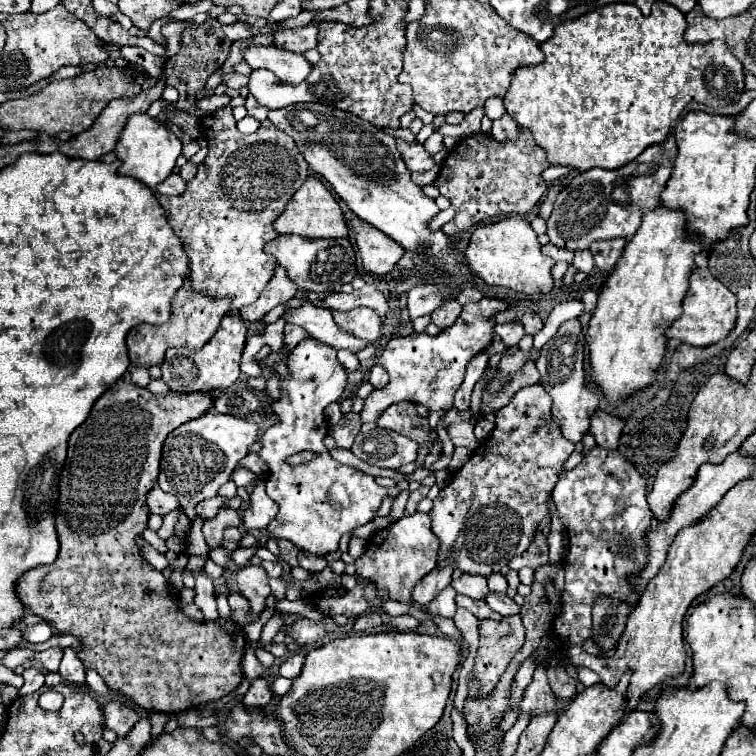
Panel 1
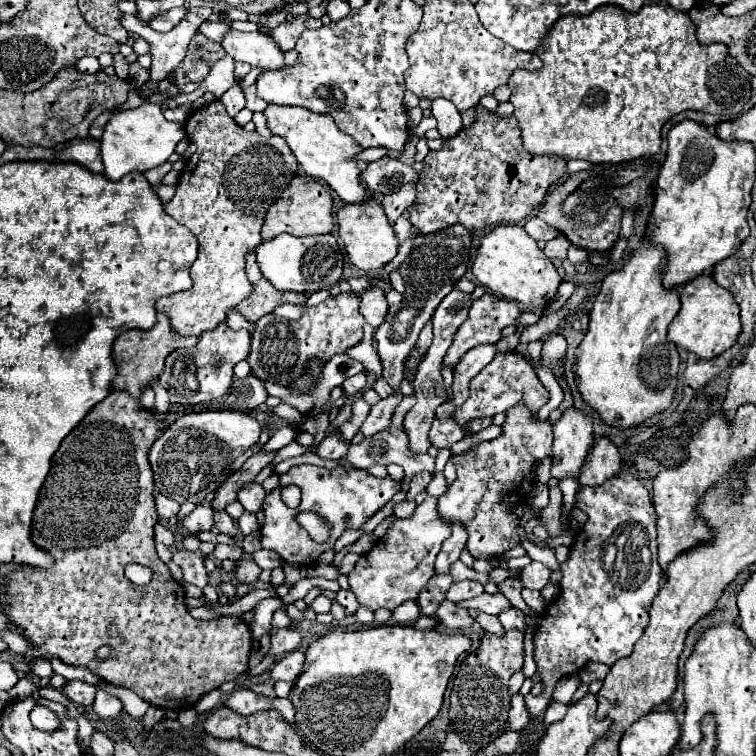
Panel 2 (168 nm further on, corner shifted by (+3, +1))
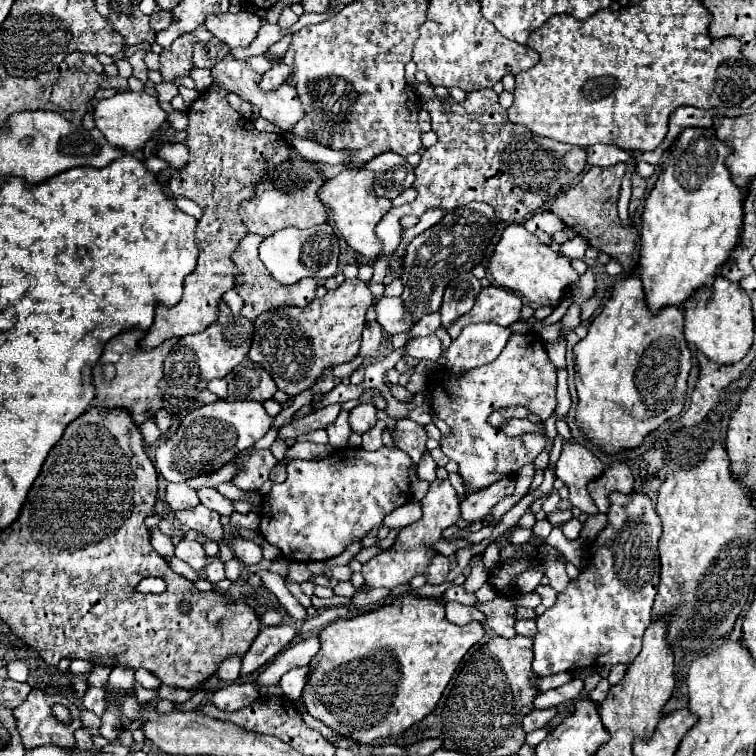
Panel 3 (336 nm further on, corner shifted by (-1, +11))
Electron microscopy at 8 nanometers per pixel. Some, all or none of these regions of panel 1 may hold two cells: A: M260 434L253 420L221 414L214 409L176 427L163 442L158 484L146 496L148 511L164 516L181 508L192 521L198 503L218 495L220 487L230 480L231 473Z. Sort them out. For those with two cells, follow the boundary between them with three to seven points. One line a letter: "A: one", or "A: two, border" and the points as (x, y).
A: two, border (157, 484), (172, 494), (180, 507)

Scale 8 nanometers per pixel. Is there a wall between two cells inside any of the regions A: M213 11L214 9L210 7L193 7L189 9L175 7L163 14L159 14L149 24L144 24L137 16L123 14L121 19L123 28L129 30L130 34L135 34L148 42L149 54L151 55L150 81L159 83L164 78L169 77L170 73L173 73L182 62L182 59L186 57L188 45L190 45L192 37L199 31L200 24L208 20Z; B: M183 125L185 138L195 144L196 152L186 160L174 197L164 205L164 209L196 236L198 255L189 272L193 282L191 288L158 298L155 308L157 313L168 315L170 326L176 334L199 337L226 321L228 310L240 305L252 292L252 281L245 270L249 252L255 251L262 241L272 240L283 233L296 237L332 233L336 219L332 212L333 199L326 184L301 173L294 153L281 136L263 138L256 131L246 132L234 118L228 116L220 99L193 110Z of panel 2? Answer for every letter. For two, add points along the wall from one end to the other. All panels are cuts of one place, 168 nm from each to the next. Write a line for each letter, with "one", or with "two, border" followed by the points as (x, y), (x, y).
A: two, border (187, 9), (185, 14), (167, 31), (157, 31), (148, 25)
B: two, border (300, 173), (287, 184), (283, 194), (263, 216), (260, 229), (263, 240)

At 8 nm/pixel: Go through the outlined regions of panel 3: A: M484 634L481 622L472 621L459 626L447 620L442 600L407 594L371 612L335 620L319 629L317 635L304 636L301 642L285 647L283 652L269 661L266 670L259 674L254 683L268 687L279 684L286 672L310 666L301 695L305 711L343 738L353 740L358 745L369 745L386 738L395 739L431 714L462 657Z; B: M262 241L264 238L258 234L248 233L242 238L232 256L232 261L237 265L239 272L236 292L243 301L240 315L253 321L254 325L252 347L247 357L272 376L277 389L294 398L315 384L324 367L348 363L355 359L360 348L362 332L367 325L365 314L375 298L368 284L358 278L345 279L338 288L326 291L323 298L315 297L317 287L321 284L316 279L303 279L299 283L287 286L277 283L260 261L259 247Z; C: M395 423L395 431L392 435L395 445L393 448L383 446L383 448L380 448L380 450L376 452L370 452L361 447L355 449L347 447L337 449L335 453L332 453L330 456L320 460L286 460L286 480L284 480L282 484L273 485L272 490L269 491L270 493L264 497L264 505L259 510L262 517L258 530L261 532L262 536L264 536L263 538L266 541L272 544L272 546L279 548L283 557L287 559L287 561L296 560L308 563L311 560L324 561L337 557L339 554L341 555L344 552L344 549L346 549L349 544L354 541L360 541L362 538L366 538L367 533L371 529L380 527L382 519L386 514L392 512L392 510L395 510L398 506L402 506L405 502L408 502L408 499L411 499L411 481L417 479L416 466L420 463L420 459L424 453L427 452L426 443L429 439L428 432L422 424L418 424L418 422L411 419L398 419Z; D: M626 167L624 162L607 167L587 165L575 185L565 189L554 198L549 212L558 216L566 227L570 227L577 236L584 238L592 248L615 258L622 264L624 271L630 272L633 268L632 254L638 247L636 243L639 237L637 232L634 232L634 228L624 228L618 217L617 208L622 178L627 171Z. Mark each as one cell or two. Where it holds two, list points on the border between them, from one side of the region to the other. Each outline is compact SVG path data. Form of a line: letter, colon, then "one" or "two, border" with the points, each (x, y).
A: two, border (318, 634), (319, 648), (314, 655), (311, 665)
B: two, border (314, 296), (302, 307), (298, 305), (284, 305), (268, 309), (261, 312), (253, 321)
C: two, border (395, 447), (402, 450), (411, 462), (411, 466), (408, 469), (411, 480)
D: one

